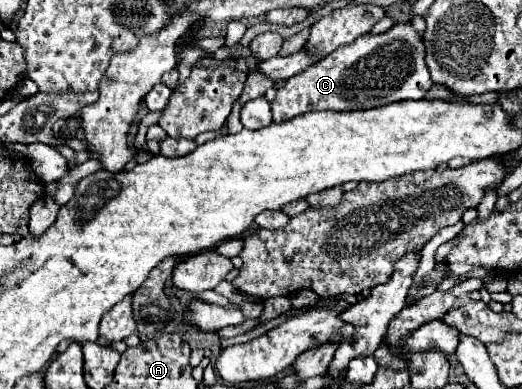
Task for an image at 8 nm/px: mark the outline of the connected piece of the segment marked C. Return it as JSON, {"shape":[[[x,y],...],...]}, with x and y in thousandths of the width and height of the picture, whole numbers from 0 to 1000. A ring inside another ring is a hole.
{"shape":[[[784,57],[757,62],[734,87],[699,87],[680,108],[661,113],[630,149],[619,149],[577,190],[546,206],[531,226],[531,247],[519,262],[519,288],[527,314],[546,314],[600,283],[707,283],[784,252],[814,252],[826,216],[807,98]]]}

